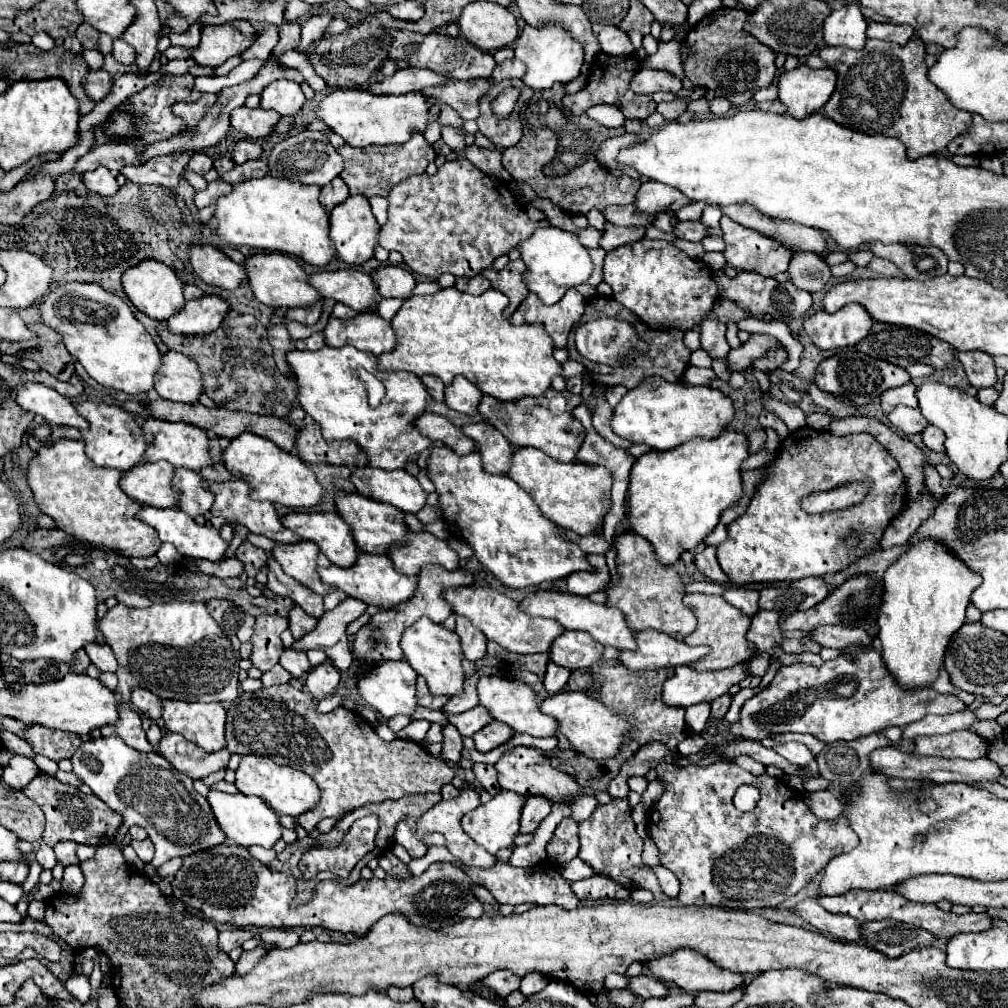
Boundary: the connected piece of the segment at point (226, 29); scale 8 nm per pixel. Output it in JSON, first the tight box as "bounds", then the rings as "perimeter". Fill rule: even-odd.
{"bounds":[191,21,255,67],"perimeter":[[[231,21],[223,25],[201,25],[201,43],[191,59],[197,65],[219,67],[225,59],[243,53],[255,41],[255,29],[249,21]]]}

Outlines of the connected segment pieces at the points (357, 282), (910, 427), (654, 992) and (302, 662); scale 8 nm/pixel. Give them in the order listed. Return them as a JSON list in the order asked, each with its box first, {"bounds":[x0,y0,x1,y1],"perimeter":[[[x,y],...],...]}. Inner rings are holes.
[{"bounds":[307,269,379,311],"perimeter":[[[355,269],[339,271],[319,271],[307,277],[321,297],[349,305],[355,311],[373,309],[379,301],[375,283],[367,273]]]},{"bounds":[887,407,929,435],"perimeter":[[[895,407],[887,419],[897,427],[901,429],[905,435],[915,435],[915,433],[921,433],[929,423],[927,419],[921,415],[919,409],[913,409],[913,407]]]},{"bounds":[629,975,667,999],"perimeter":[[[639,975],[639,977],[631,977],[631,985],[629,985],[639,997],[649,999],[649,997],[667,997],[667,987],[663,981],[651,977],[651,975]]]},{"bounds":[279,649,311,679],"perimeter":[[[285,649],[281,653],[281,659],[279,659],[279,665],[283,669],[287,669],[293,677],[297,679],[303,679],[309,671],[311,671],[311,663],[307,659],[307,655],[303,651],[297,651],[297,649]]]}]

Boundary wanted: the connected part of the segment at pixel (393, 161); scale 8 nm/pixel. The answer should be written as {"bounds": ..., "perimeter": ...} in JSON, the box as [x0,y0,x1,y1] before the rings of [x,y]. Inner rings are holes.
{"bounds":[337,133,435,197],"perimeter":[[[421,133],[411,135],[411,139],[403,145],[369,145],[369,147],[349,147],[343,145],[337,149],[345,161],[345,169],[341,173],[341,179],[351,189],[351,195],[365,195],[365,197],[387,197],[387,193],[401,181],[425,173],[425,167],[435,159],[433,147],[425,141]]]}

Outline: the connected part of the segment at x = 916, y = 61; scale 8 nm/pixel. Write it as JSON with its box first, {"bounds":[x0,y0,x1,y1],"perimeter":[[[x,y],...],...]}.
{"bounds":[823,35,971,159],"perimeter":[[[913,35],[903,47],[889,41],[867,39],[867,45],[859,51],[849,47],[823,49],[825,61],[837,71],[837,87],[823,105],[825,115],[855,131],[869,135],[883,133],[901,139],[909,159],[939,153],[949,141],[969,129],[971,113],[953,107],[927,79],[925,55],[925,43],[919,35]]]}

